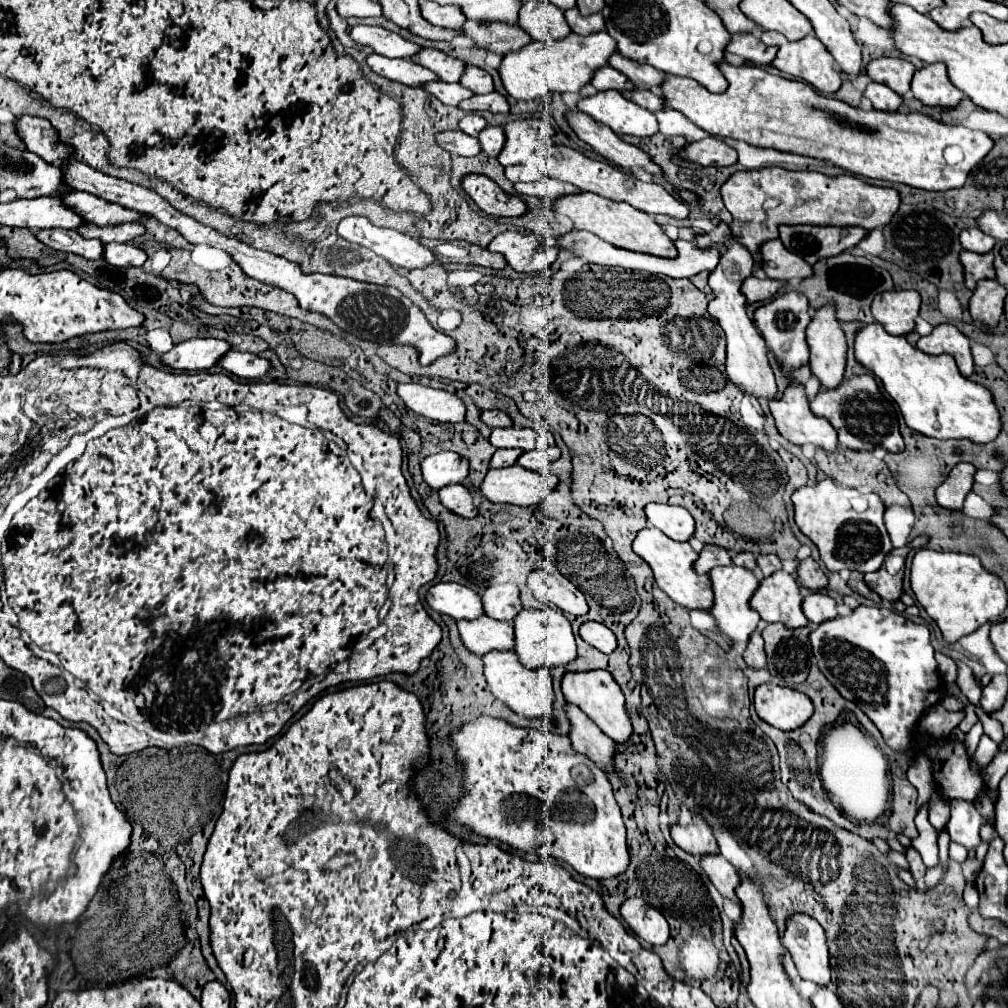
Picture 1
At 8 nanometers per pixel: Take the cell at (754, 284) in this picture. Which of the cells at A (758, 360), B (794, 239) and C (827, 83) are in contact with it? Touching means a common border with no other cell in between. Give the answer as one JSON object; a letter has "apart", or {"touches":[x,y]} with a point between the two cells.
{"A":{"touches":[740,287]},"B":"apart","C":"apart"}

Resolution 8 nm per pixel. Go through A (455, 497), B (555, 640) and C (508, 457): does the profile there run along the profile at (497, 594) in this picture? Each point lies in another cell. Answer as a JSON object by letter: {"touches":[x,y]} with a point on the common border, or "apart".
{"A":"apart","B":{"touches":[516,615]},"C":"apart"}

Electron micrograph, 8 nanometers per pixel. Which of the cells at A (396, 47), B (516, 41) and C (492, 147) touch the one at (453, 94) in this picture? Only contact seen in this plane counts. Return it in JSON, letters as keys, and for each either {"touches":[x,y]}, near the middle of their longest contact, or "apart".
{"A":"apart","B":"apart","C":"apart"}

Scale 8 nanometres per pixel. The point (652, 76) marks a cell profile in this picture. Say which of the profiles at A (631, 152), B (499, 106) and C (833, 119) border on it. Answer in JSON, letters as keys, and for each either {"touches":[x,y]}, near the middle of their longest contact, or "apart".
{"A":"apart","B":"apart","C":{"touches":[660,86]}}

